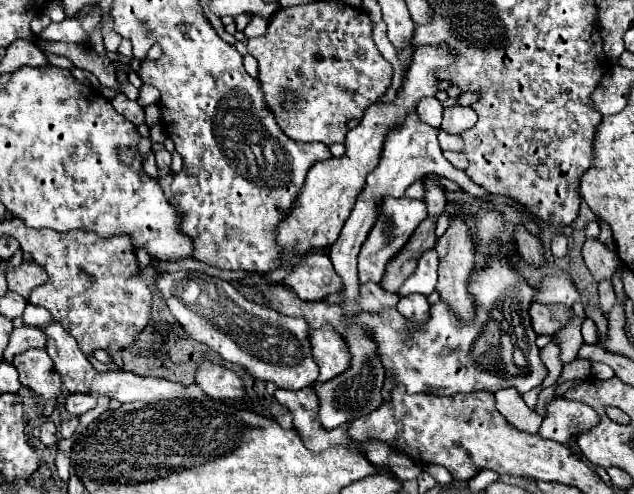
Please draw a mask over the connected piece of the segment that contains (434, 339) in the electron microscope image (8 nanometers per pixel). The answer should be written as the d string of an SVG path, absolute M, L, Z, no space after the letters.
M490 258L486 268L478 272L478 268L470 274L470 296L474 296L474 320L462 324L454 312L450 312L448 304L438 300L432 306L432 316L422 328L412 328L406 318L400 316L396 308L384 308L382 312L370 314L362 312L358 316L358 324L366 324L374 332L374 340L378 340L378 356L382 356L382 364L386 374L394 378L394 384L400 384L410 394L442 394L452 396L458 392L474 392L474 390L490 390L498 392L500 388L516 388L520 394L530 388L542 384L548 370L540 360L540 348L536 346L536 332L530 324L530 304L534 298L534 288L508 264L508 258Z

